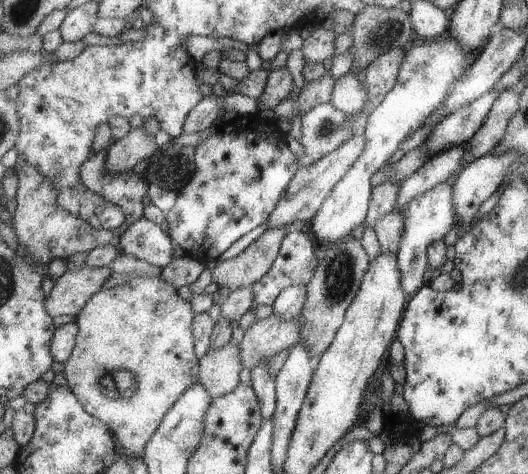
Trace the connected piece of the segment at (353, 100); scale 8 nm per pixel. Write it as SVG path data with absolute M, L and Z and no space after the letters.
M347 73L337 81L331 99L331 104L334 104L337 110L355 116L361 114L361 110L365 110L369 103L369 91L355 74Z

